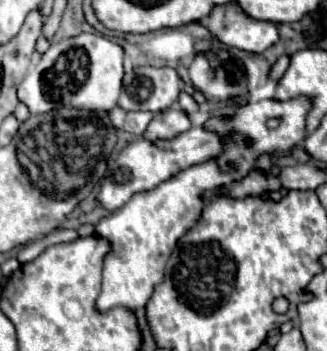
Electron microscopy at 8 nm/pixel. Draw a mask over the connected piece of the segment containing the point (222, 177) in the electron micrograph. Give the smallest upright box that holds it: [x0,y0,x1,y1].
[95,97,311,313]

